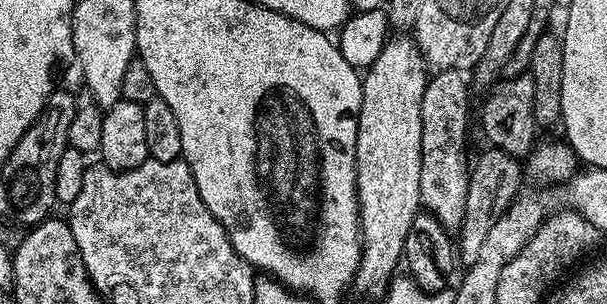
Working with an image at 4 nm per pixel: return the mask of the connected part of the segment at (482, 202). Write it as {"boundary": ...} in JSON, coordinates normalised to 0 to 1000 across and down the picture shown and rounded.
{"boundary":[[[804,490],[786,543],[783,533],[781,572],[771,602],[768,714],[755,763],[755,852],[759,868],[776,872],[787,859],[787,839],[794,832],[794,806],[801,796],[807,753],[858,638],[857,576],[860,589],[858,526],[835,510],[830,497]]]}

